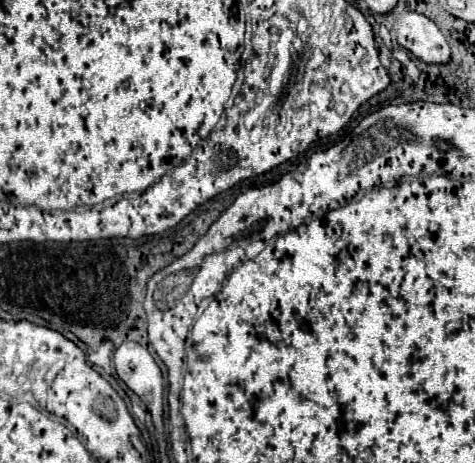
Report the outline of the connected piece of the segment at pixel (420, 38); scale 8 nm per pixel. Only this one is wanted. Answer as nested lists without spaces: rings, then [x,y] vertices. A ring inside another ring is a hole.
[[[409,11],[395,23],[397,43],[425,63],[447,63],[449,43],[437,25],[421,13]]]

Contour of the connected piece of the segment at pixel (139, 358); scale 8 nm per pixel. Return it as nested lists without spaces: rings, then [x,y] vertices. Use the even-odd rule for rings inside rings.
[[[125,341],[115,351],[115,369],[121,381],[147,405],[157,433],[163,435],[163,375],[151,353],[135,341]]]

